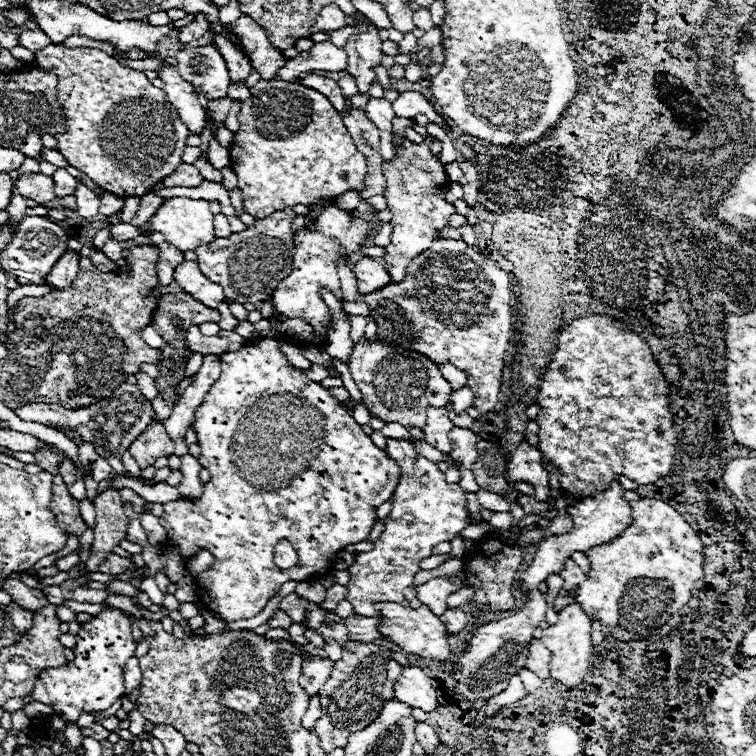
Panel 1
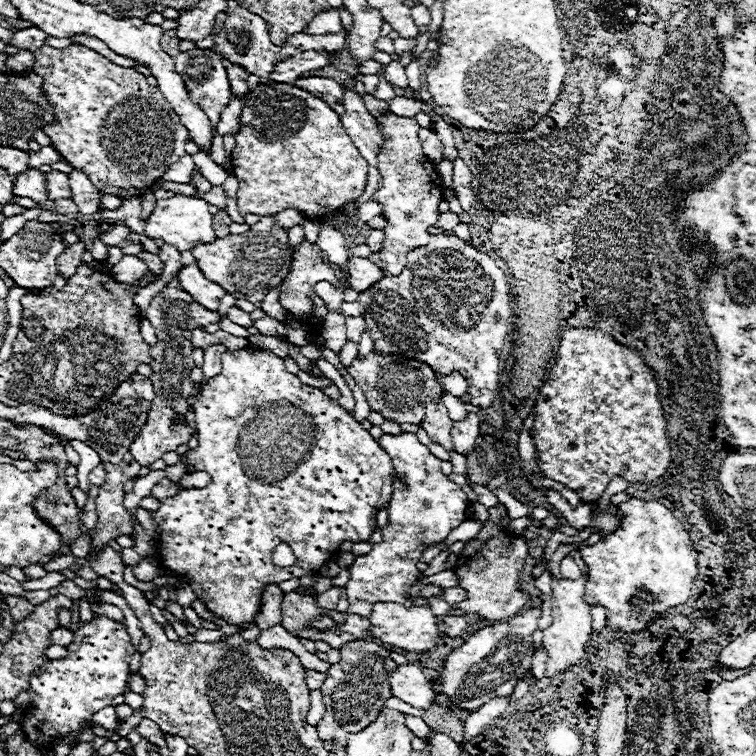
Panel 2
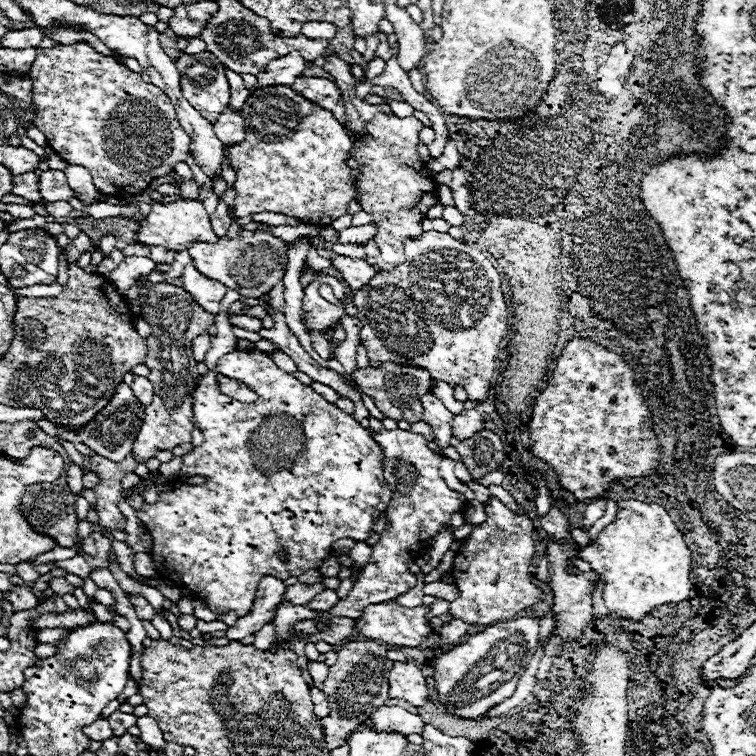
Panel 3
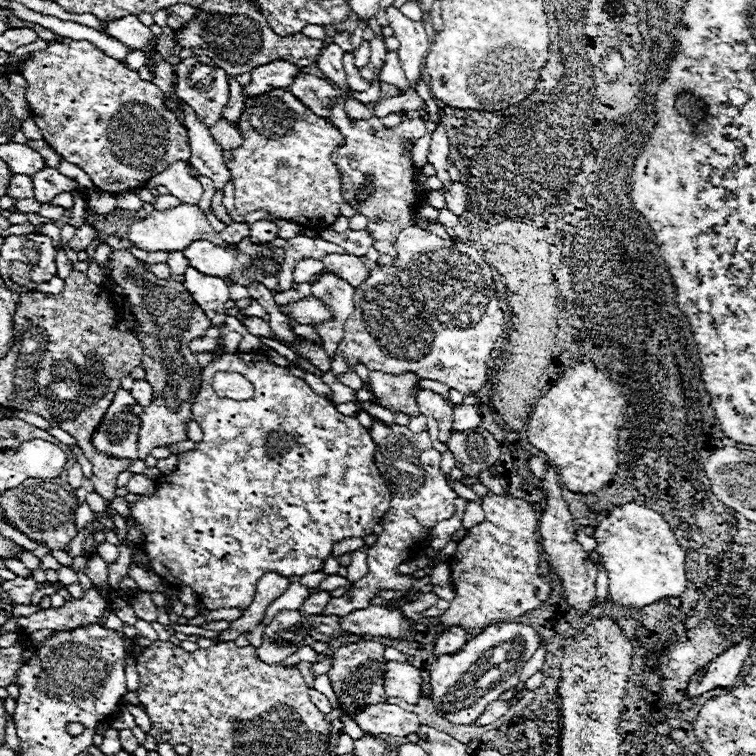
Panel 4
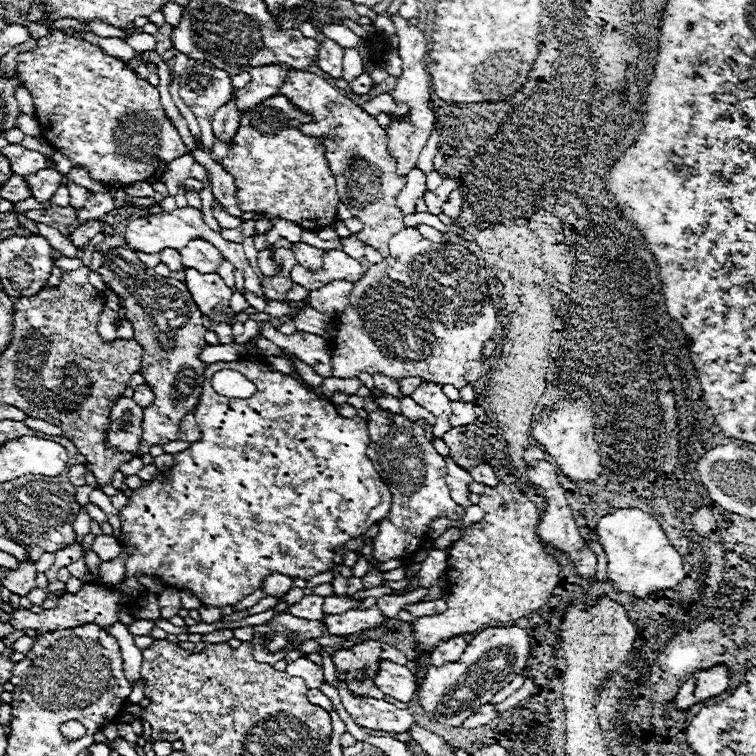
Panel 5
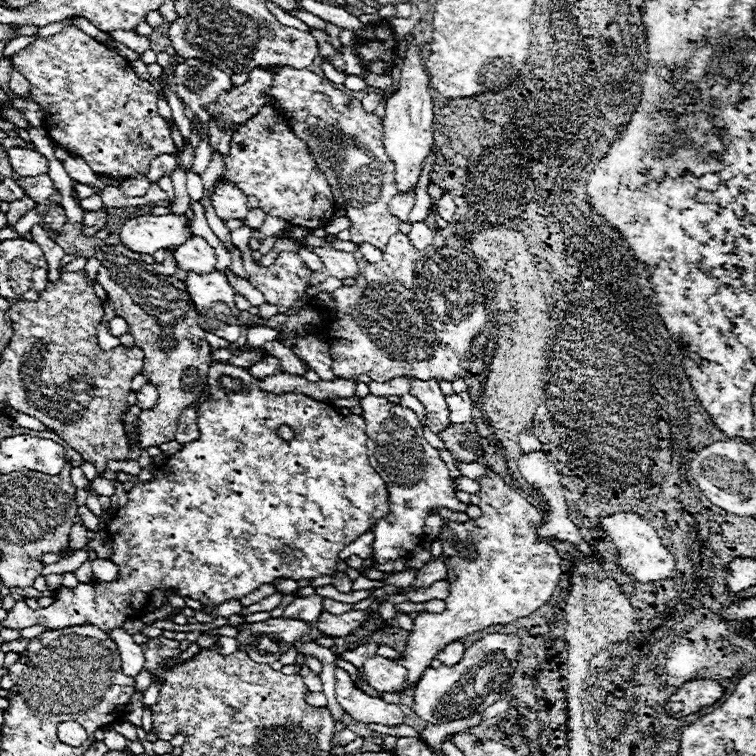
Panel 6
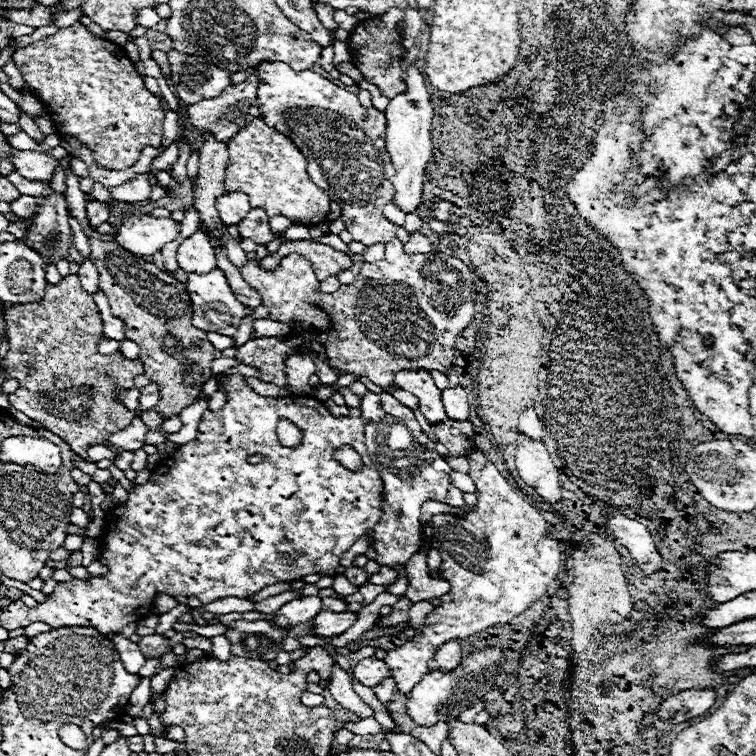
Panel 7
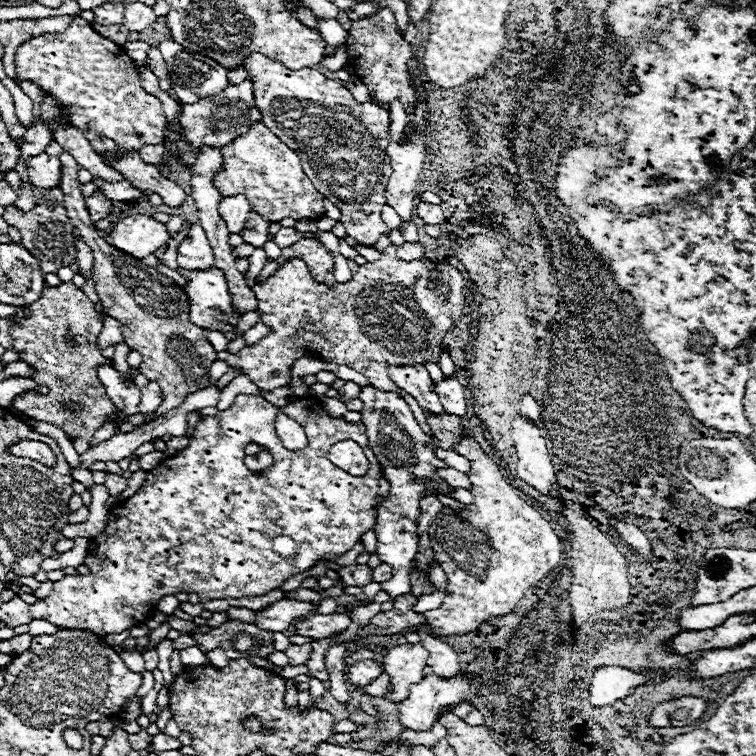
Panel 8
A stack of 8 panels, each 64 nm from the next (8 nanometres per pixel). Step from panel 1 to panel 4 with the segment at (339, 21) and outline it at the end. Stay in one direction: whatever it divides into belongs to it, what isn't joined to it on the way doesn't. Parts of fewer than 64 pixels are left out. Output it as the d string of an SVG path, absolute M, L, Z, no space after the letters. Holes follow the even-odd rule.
M306 24L306 28L302 28L302 34L308 36L308 38L318 38L318 40L326 40L328 38L326 30L322 26L318 26L318 24Z

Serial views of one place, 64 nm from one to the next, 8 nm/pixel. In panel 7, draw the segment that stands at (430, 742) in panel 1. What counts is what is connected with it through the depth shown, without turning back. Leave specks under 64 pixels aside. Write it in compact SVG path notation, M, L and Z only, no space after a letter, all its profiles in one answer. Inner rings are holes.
M338 664L332 666L332 674L330 674L330 694L334 696L334 700L344 706L346 710L354 712L360 718L370 718L372 716L372 708L366 706L358 694L352 690L348 672L342 670Z

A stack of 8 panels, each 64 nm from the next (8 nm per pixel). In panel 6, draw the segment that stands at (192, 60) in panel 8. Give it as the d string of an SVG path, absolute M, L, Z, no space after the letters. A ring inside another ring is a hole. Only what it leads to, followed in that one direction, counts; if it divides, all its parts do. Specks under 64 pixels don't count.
M186 58L184 62L178 62L174 66L172 80L172 90L202 124L208 124L208 114L202 110L202 106L216 100L224 90L232 88L226 72L200 58Z

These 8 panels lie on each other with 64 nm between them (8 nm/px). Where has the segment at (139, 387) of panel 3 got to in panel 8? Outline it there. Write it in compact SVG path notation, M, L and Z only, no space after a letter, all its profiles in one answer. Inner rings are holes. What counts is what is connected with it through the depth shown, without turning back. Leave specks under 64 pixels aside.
M150 382L140 392L142 392L140 404L138 404L140 414L152 414L152 412L156 412L158 406L162 404L162 390L160 390L160 386L154 384L154 382Z

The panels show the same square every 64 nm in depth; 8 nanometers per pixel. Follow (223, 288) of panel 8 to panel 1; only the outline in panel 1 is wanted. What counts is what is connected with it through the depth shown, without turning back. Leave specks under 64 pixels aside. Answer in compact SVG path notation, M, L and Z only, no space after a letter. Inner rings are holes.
M182 262L174 270L174 280L180 284L184 292L194 296L194 300L206 304L208 308L218 308L224 300L222 286L210 282L198 268L198 262Z

